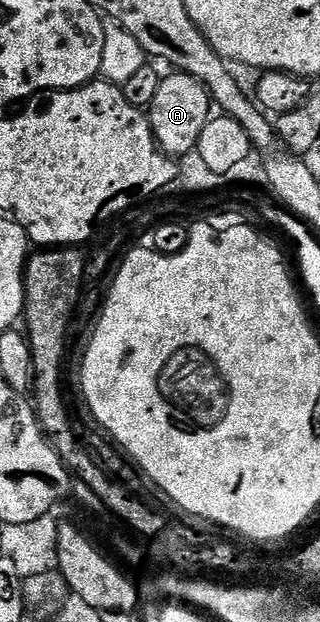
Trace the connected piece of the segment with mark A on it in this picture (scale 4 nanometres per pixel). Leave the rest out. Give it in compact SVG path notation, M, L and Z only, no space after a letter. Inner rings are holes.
M171 71L162 76L160 90L156 90L156 98L152 98L148 109L150 129L158 147L171 158L183 158L195 151L200 138L200 130L212 118L212 101L210 93L196 78L186 72Z

